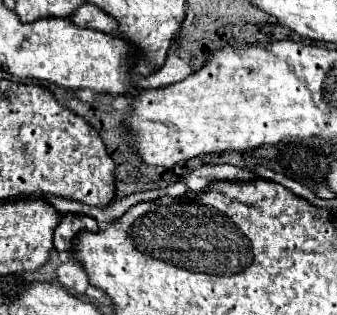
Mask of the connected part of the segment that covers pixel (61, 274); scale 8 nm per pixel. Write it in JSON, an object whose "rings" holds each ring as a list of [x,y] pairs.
{"rings":[[[68,260],[66,264],[60,264],[56,270],[56,278],[66,290],[76,294],[84,294],[88,288],[86,272],[82,270],[82,266],[78,266],[76,260]]]}

